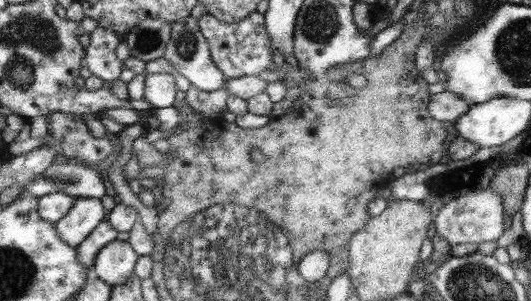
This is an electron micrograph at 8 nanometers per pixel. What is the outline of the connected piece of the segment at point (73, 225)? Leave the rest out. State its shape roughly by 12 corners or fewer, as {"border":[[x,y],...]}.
{"border":[[77,197],[55,224],[78,248],[106,218],[100,198]]}

